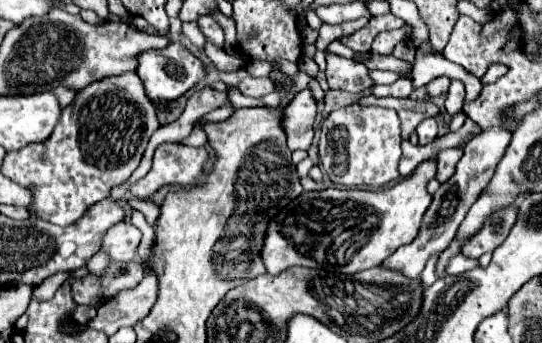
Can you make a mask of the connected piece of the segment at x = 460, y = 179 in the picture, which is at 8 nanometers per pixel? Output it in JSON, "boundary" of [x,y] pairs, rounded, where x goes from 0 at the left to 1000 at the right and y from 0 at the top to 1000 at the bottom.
{"boundary":[[[928,367],[895,373],[880,397],[873,397],[858,426],[854,461],[847,466],[839,507],[828,519],[828,531],[821,531],[803,560],[799,589],[795,589],[792,612],[784,618],[784,636],[780,636],[780,653],[777,653],[777,682],[758,711],[729,729],[707,764],[707,776],[721,776],[725,787],[740,787],[751,810],[769,810],[780,793],[792,746],[803,741],[803,735],[817,735],[832,711],[832,700],[843,682],[847,653],[854,647],[858,624],[865,618],[865,601],[873,601],[873,589],[884,577],[884,566],[899,548],[902,525],[910,519],[913,490],[917,490],[921,466],[928,461],[939,414],[943,414],[943,385],[932,379]]]}

